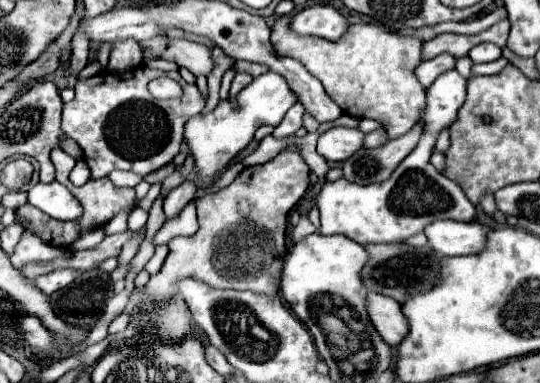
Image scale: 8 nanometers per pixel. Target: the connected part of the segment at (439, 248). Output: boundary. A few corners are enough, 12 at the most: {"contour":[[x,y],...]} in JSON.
{"contour":[[436,220],[426,226],[442,256],[478,254],[492,228]]}

